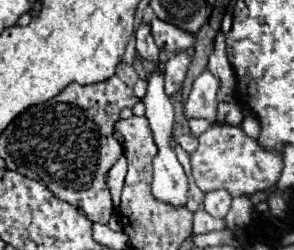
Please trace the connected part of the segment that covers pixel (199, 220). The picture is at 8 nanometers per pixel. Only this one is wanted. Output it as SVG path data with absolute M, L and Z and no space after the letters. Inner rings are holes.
M198 208L196 212L194 212L194 226L196 226L196 232L212 232L212 230L216 230L216 228L226 228L226 224L224 224L224 220L218 220L218 218L212 218L204 208Z

